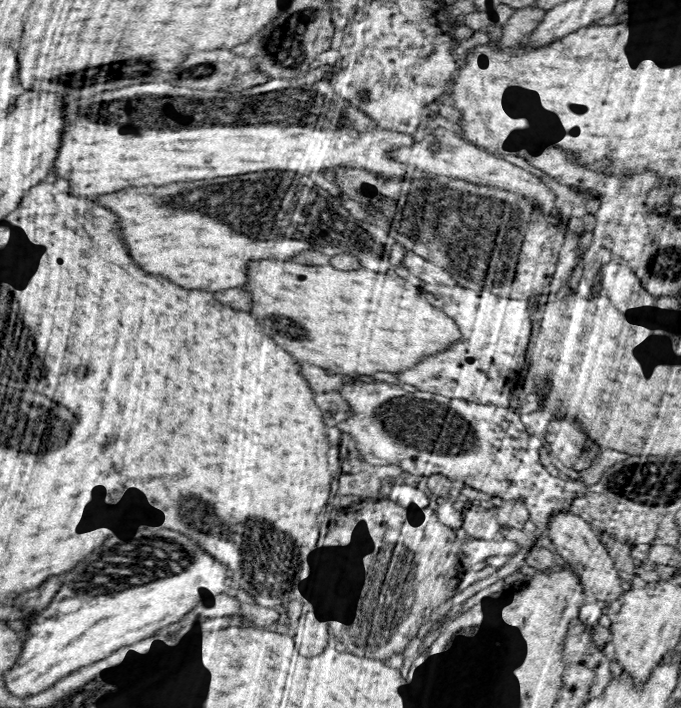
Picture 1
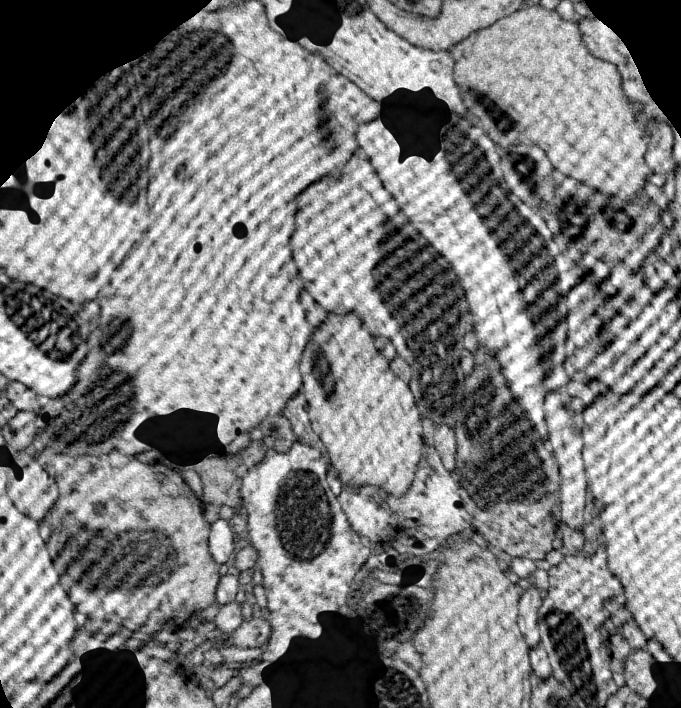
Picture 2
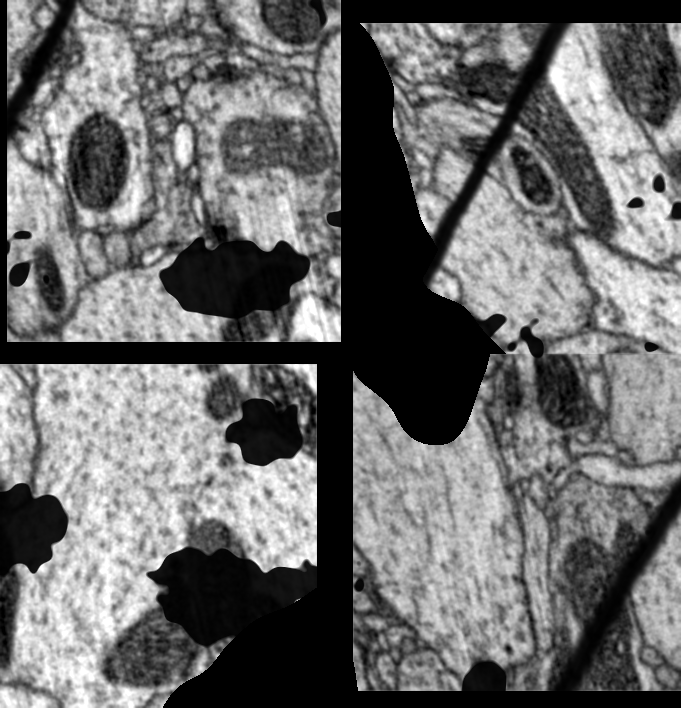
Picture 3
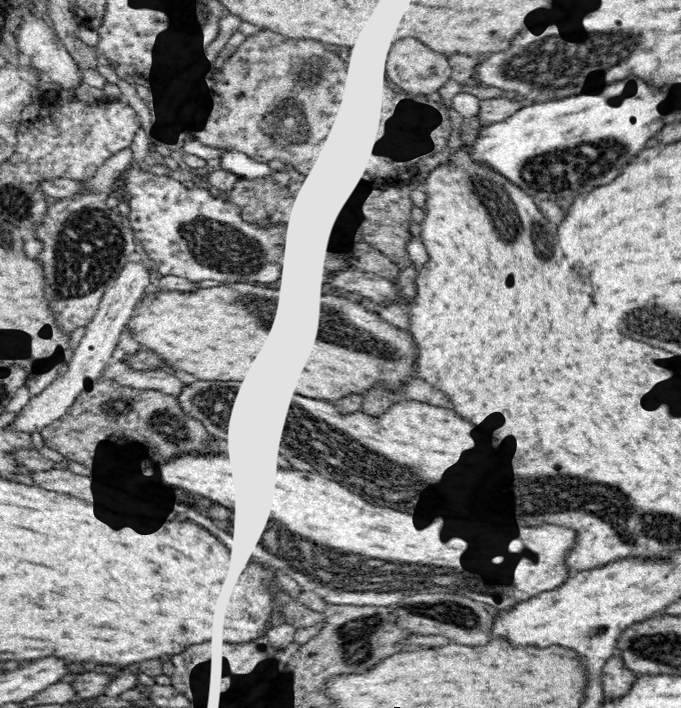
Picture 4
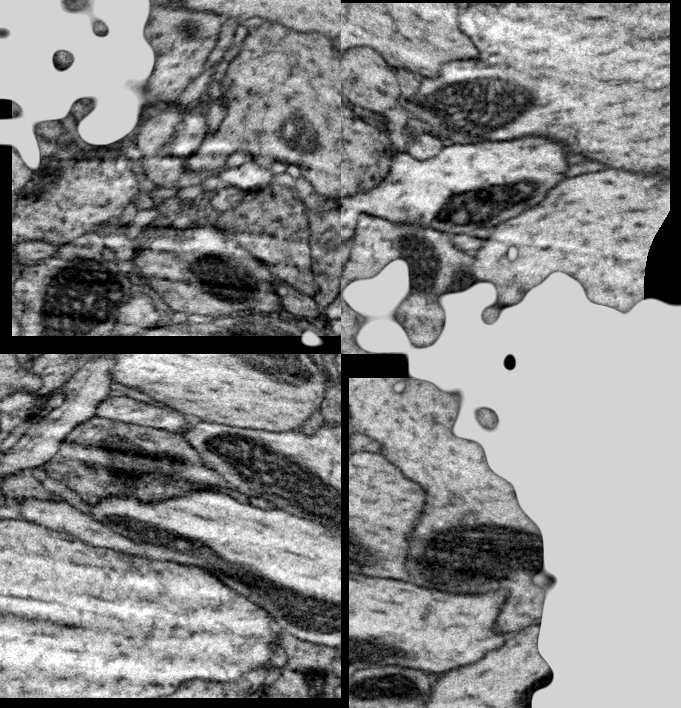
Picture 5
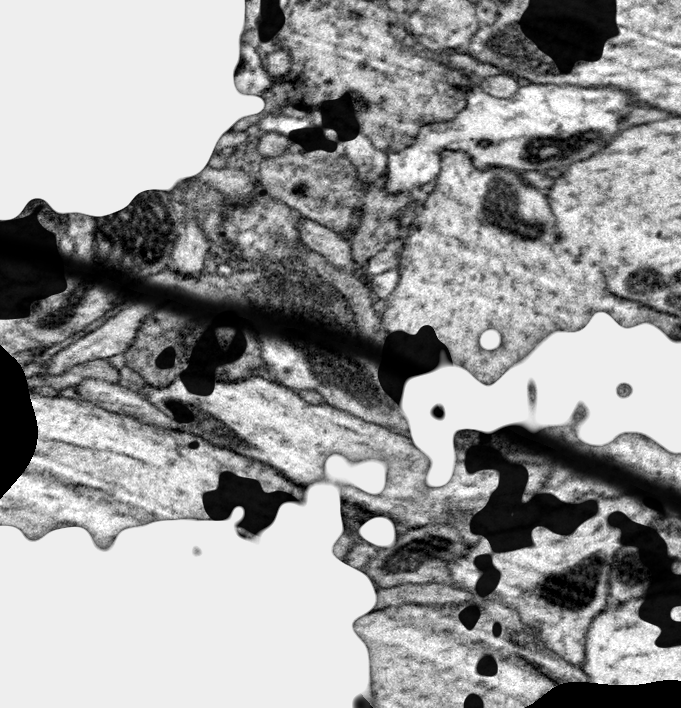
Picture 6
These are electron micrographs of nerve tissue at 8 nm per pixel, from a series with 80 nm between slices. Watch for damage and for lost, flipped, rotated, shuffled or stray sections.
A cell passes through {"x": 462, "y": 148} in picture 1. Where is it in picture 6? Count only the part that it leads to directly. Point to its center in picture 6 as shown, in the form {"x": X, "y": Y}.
{"x": 116, "y": 398}

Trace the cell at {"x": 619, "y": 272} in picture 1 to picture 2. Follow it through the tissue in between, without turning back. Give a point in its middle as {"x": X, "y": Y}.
{"x": 529, "y": 627}

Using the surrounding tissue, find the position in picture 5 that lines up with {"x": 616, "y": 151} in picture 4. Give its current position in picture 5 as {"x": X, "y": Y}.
{"x": 545, "y": 183}

